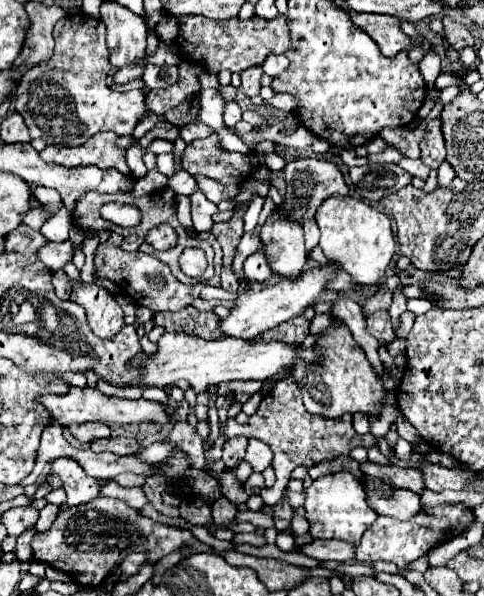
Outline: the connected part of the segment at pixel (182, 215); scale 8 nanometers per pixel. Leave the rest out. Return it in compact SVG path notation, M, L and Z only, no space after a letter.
M176 196L175 199L176 203L176 215L178 221L181 223L181 225L186 228L186 229L193 229L193 223L192 223L192 218L190 214L190 199L189 196Z

